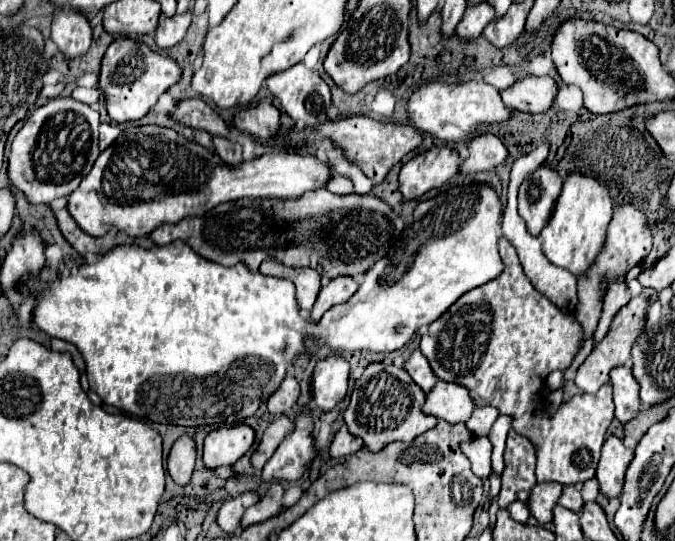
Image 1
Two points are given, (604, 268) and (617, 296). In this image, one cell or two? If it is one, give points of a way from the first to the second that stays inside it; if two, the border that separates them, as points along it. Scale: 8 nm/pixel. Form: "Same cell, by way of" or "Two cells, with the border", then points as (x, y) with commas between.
Two cells, with the border (592, 339), (597, 330), (599, 319), (601, 319), (609, 287), (619, 279), (625, 278)

